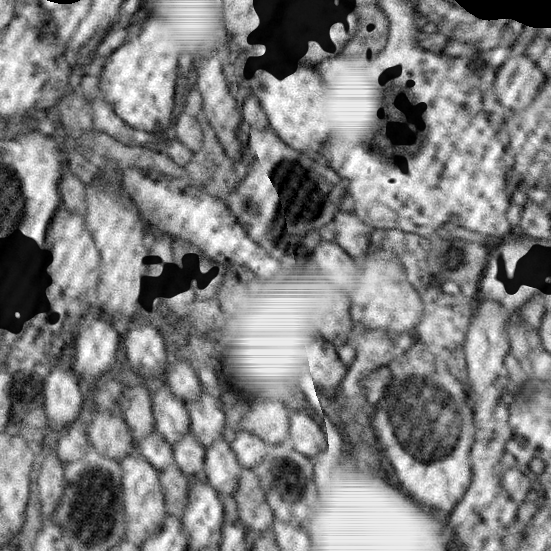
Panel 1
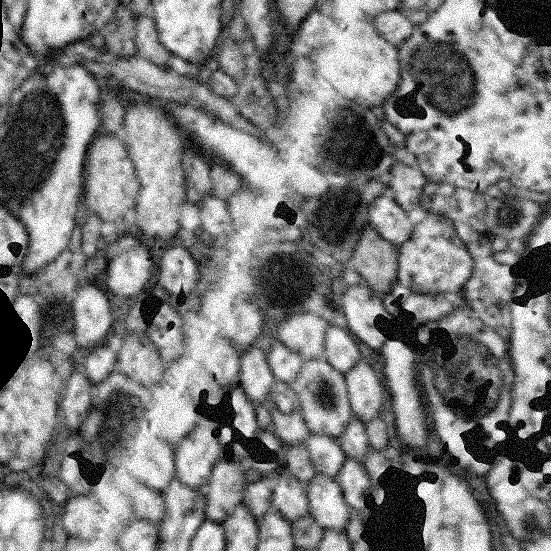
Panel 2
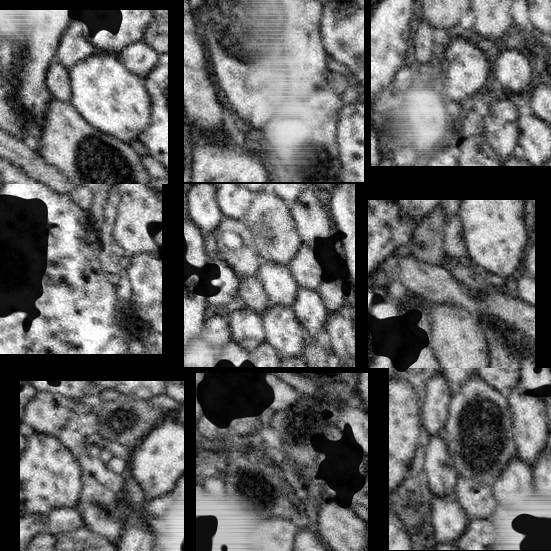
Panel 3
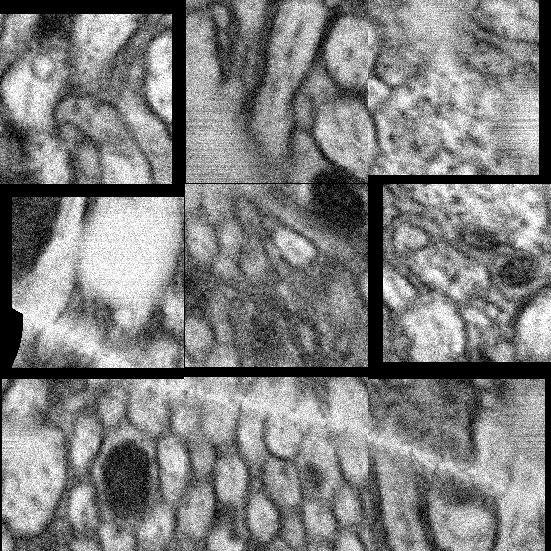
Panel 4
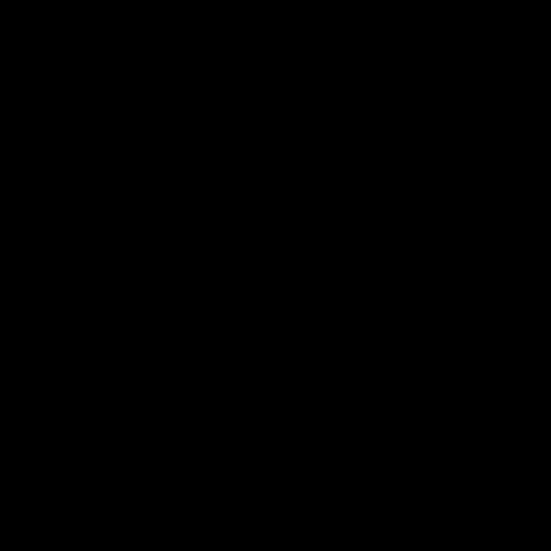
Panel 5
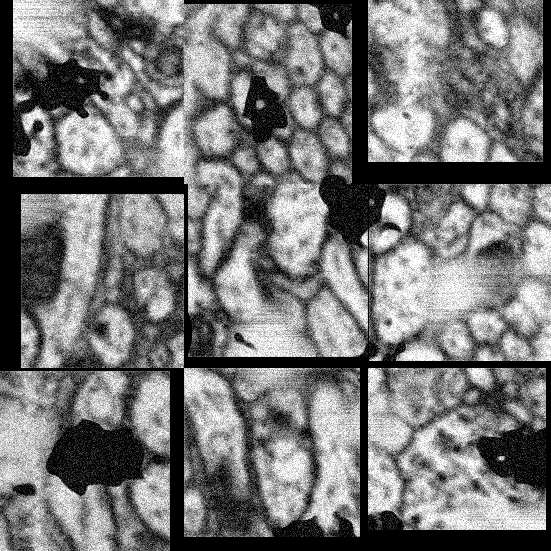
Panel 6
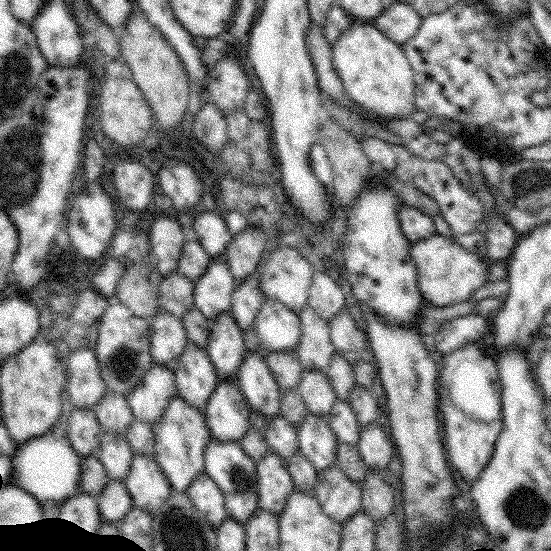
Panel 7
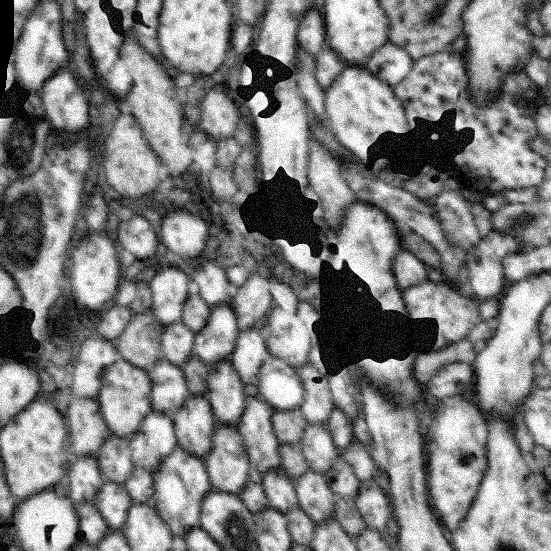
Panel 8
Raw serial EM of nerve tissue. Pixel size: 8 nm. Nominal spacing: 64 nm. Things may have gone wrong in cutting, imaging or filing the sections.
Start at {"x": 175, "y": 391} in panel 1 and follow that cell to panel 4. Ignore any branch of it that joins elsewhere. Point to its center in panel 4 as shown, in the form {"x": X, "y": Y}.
{"x": 196, "y": 336}

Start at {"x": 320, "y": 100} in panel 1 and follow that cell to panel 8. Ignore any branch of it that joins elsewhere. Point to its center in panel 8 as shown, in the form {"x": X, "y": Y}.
{"x": 365, "y": 114}

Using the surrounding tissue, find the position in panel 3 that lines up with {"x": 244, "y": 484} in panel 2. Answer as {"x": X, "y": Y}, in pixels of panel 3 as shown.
{"x": 199, "y": 325}

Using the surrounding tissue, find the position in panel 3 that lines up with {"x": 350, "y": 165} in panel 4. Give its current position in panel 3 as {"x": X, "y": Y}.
{"x": 113, "y": 130}

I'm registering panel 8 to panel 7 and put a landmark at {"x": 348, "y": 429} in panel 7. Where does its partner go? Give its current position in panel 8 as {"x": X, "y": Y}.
{"x": 348, "y": 491}

